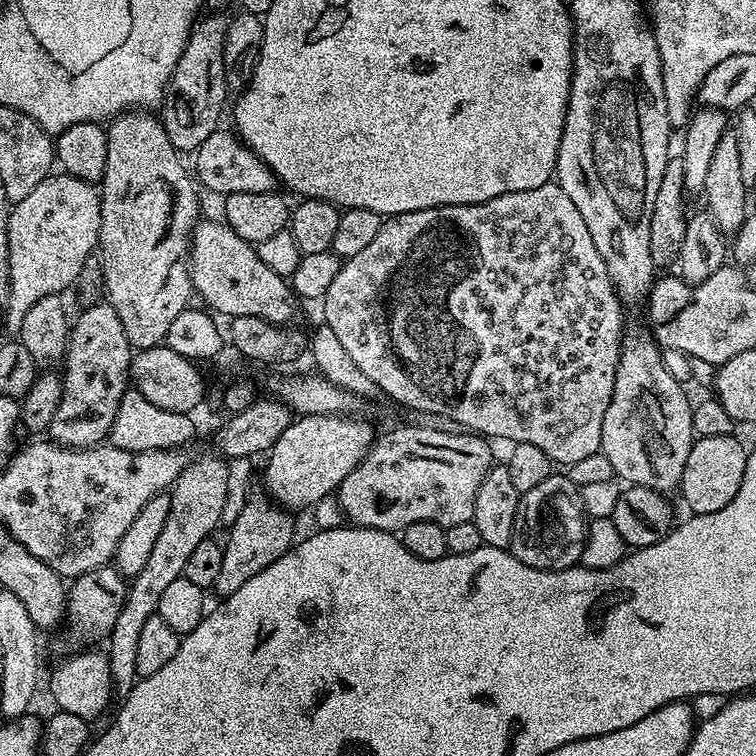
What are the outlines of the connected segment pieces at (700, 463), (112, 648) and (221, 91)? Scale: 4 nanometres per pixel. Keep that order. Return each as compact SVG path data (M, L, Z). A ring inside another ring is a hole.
M735 435L693 439L690 458L686 458L686 470L682 470L678 489L679 495L684 495L684 504L689 508L689 513L701 516L720 512L722 506L726 506L730 498L738 494L738 486L742 486L742 478L746 474L749 449L736 439Z
M219 455L200 456L189 461L182 474L178 474L176 483L170 489L170 514L166 514L166 526L158 533L154 550L146 558L146 566L131 577L124 605L120 608L118 622L114 622L106 637L106 655L110 662L112 686L117 697L123 698L138 679L138 638L142 635L142 626L156 615L158 602L162 599L162 590L170 586L186 570L186 561L197 547L198 542L209 539L216 527L222 524L222 506L226 506L226 490L230 486L228 460Z
M224 14L201 15L192 26L182 58L174 66L168 86L164 89L164 98L158 108L158 119L164 125L170 142L181 154L192 154L210 134L221 127L220 115L224 112L224 103L228 100L230 89L226 82L224 69L224 47L229 17Z

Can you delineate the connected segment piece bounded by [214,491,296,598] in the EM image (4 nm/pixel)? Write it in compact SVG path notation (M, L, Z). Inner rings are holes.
M253 491L249 495L248 501L242 506L242 514L238 514L236 521L227 529L228 540L223 541L222 574L218 574L214 585L217 597L232 596L234 590L242 590L242 585L250 582L254 574L262 574L266 566L278 562L278 558L282 558L282 554L293 547L292 535L296 532L293 513L287 508L281 508L271 496L260 492Z

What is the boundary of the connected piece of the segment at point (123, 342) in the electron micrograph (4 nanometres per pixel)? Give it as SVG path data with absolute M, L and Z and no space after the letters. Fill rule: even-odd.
M107 302L91 303L84 310L70 324L68 351L62 361L64 393L47 430L55 443L66 448L94 448L105 443L114 414L118 414L118 402L130 388L134 349L122 330L122 318Z

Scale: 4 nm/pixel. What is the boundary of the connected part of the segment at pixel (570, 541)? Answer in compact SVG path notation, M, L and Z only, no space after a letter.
M554 474L546 478L546 482L534 486L534 490L521 495L518 514L514 518L514 534L510 551L518 558L518 562L526 562L526 566L534 566L538 570L557 572L575 568L580 564L584 543L587 542L589 523L589 517L584 513L580 488L566 474Z

